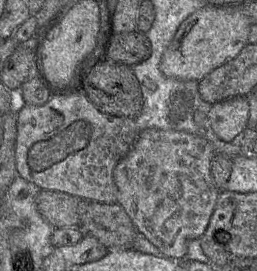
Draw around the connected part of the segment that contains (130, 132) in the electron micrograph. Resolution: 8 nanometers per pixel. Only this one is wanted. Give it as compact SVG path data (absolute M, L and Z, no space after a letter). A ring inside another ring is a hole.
M83 92L54 96L42 106L22 105L17 113L16 173L41 190L62 192L83 200L117 203L118 188L113 171L134 146L139 129L133 119L100 112Z

